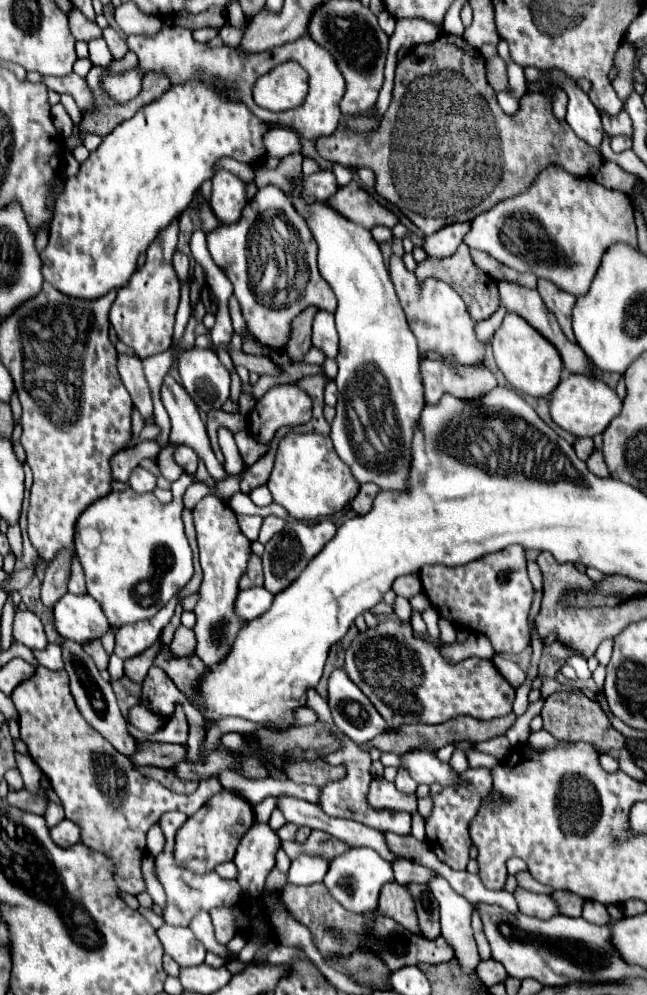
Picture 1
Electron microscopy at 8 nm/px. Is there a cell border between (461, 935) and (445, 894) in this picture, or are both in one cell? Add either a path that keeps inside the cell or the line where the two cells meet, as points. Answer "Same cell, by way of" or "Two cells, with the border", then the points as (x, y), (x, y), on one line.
Same cell, by way of (447, 917)

